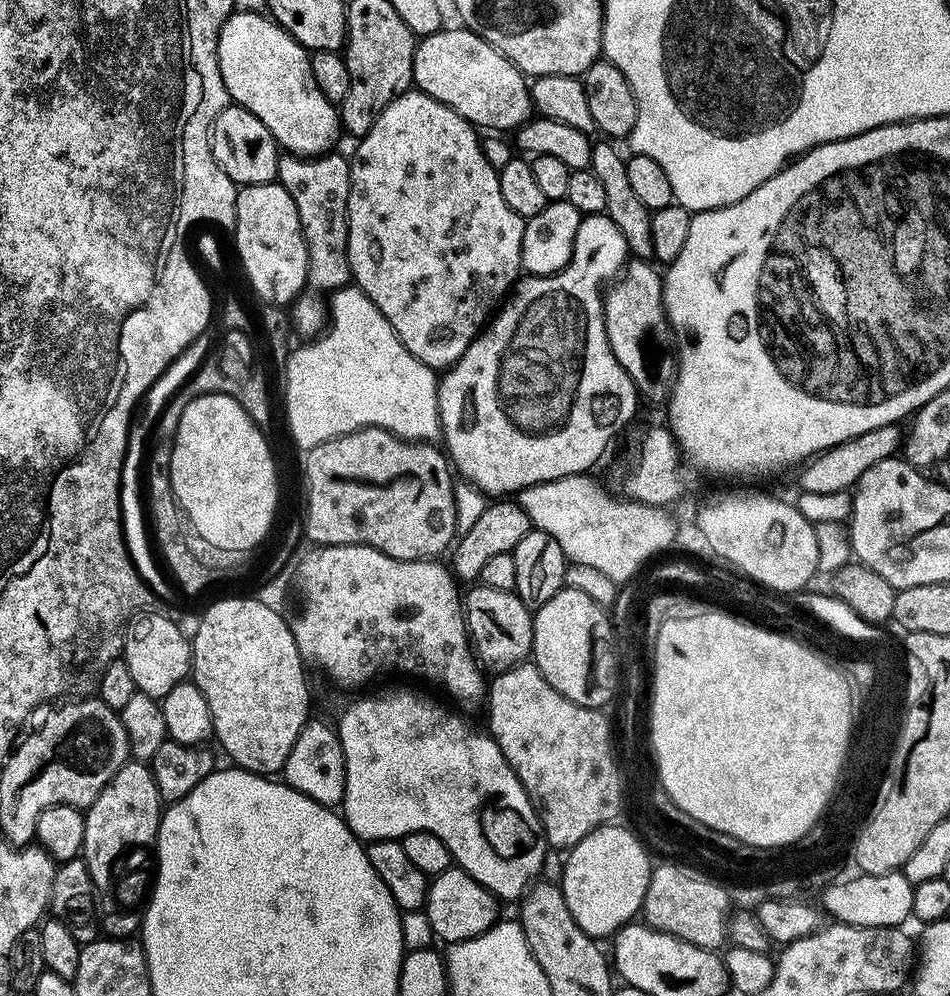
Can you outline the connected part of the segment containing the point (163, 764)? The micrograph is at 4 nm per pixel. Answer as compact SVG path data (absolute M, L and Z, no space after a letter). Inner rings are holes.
M185 682L175 687L171 694L164 698L161 712L169 739L171 741L174 739L180 744L166 742L157 750L154 757L156 788L165 805L175 806L217 771L216 756L210 749L185 747L198 746L208 739L210 741L213 739L212 711L200 688L194 682Z

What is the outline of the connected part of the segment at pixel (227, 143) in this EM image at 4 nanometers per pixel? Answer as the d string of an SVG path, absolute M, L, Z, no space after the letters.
M229 106L216 119L211 136L212 152L218 167L221 167L237 186L253 188L275 184L279 181L282 149L276 143L274 134L266 130L266 122L250 114L250 110L239 106Z

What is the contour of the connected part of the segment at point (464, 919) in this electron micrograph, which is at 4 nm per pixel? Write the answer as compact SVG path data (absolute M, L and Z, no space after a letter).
M454 866L448 872L444 872L431 881L426 911L430 918L430 926L434 926L436 940L440 942L445 940L445 945L451 946L465 943L467 940L478 939L495 928L502 920L500 907L502 907L501 901L493 892L486 890L474 878L470 878L470 874L466 874L459 866Z

